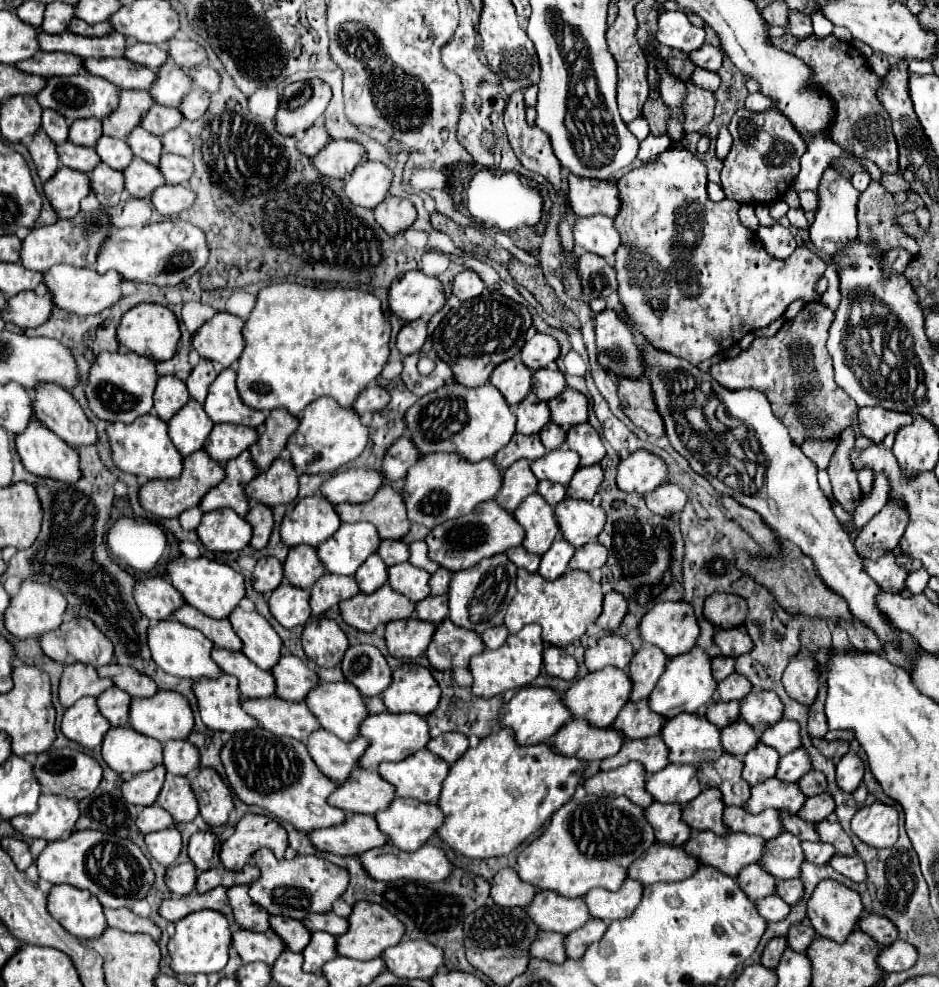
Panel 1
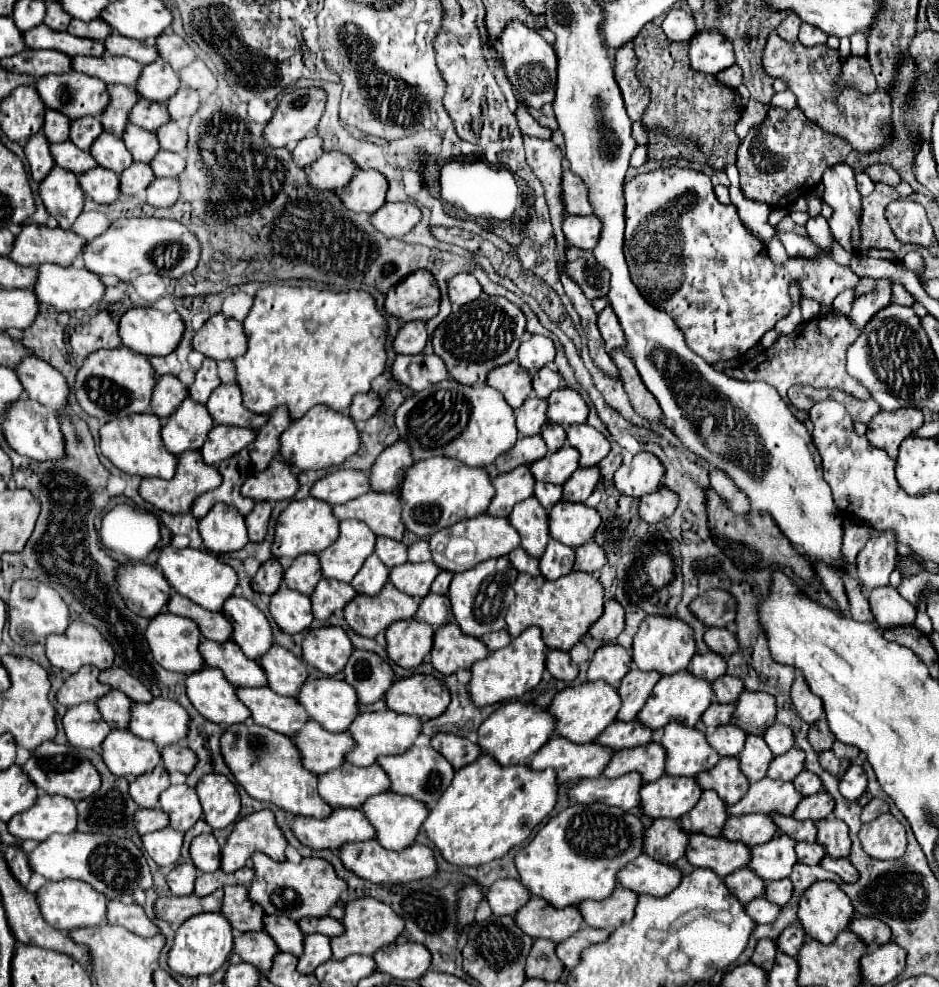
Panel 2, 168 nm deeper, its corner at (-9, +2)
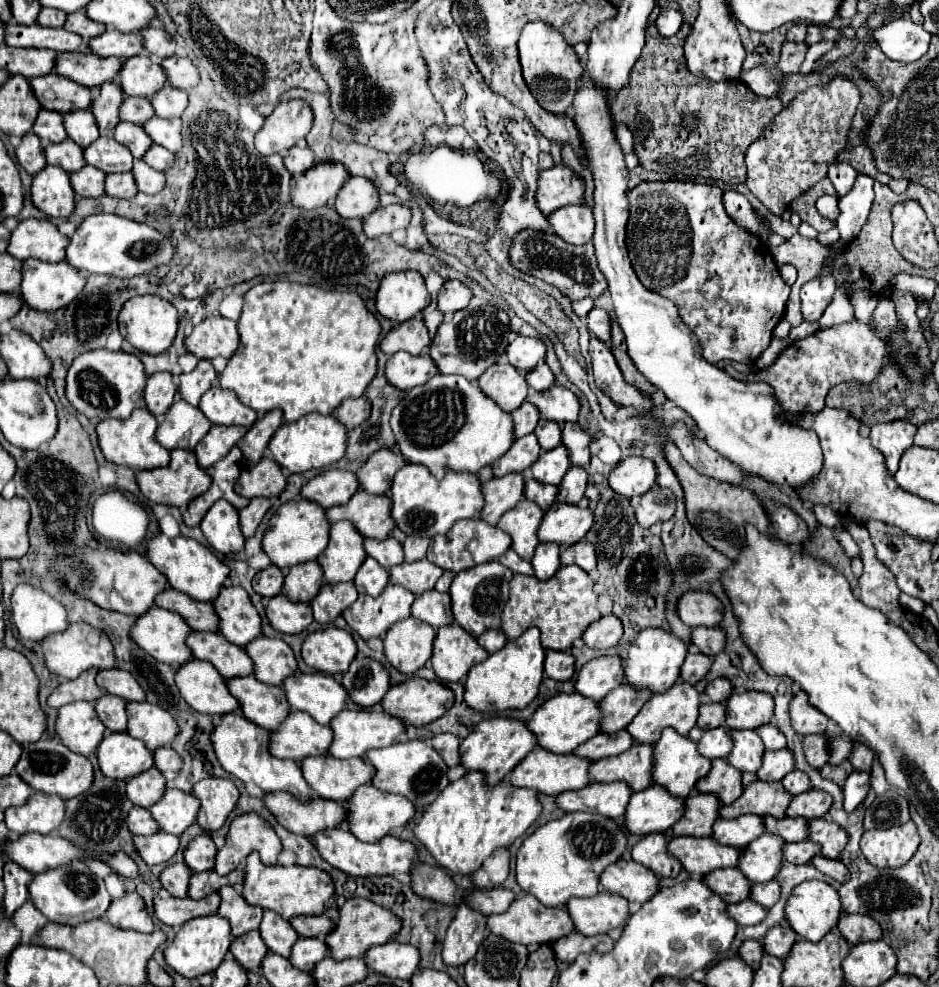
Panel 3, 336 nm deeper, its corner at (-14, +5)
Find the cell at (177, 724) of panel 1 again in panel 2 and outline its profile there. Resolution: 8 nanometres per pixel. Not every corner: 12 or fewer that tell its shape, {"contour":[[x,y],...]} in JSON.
{"contour":[[171,699],[133,703],[129,731],[159,749],[181,743],[189,715]]}

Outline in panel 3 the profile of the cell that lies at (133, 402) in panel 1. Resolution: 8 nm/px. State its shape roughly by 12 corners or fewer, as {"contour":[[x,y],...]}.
{"contour":[[80,354],[66,398],[88,418],[146,408],[138,356]]}

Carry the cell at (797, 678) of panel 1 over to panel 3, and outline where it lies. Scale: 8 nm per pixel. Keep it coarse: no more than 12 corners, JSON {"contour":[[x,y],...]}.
{"contour":[[804,690],[790,702],[798,734],[824,734],[828,718],[810,706]]}

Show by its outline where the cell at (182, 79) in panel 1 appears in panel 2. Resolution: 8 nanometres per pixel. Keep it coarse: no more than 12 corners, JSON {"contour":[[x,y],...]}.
{"contour":[[163,59],[145,65],[135,85],[141,97],[165,103],[179,75]]}

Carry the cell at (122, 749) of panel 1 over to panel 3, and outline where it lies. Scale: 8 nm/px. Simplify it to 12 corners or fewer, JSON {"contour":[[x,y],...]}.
{"contour":[[110,732],[98,746],[100,770],[128,780],[154,766],[142,740]]}

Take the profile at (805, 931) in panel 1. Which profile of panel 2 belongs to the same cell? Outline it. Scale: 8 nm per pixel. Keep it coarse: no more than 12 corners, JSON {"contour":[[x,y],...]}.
{"contour":[[801,925],[789,927],[777,937],[777,949],[795,957],[805,941]]}

